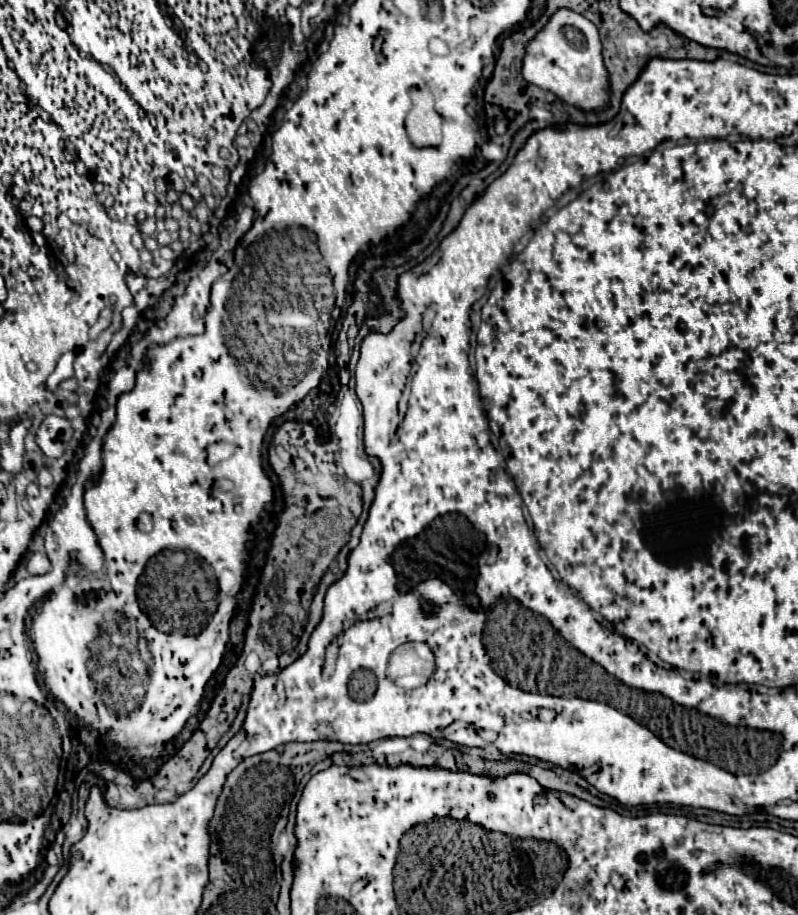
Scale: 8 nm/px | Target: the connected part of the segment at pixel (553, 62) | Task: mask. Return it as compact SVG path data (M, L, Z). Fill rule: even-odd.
M558 9L542 31L526 43L522 59L522 77L546 91L556 93L562 101L584 111L604 109L608 105L608 71L602 63L602 45L598 29L592 21L572 9Z

